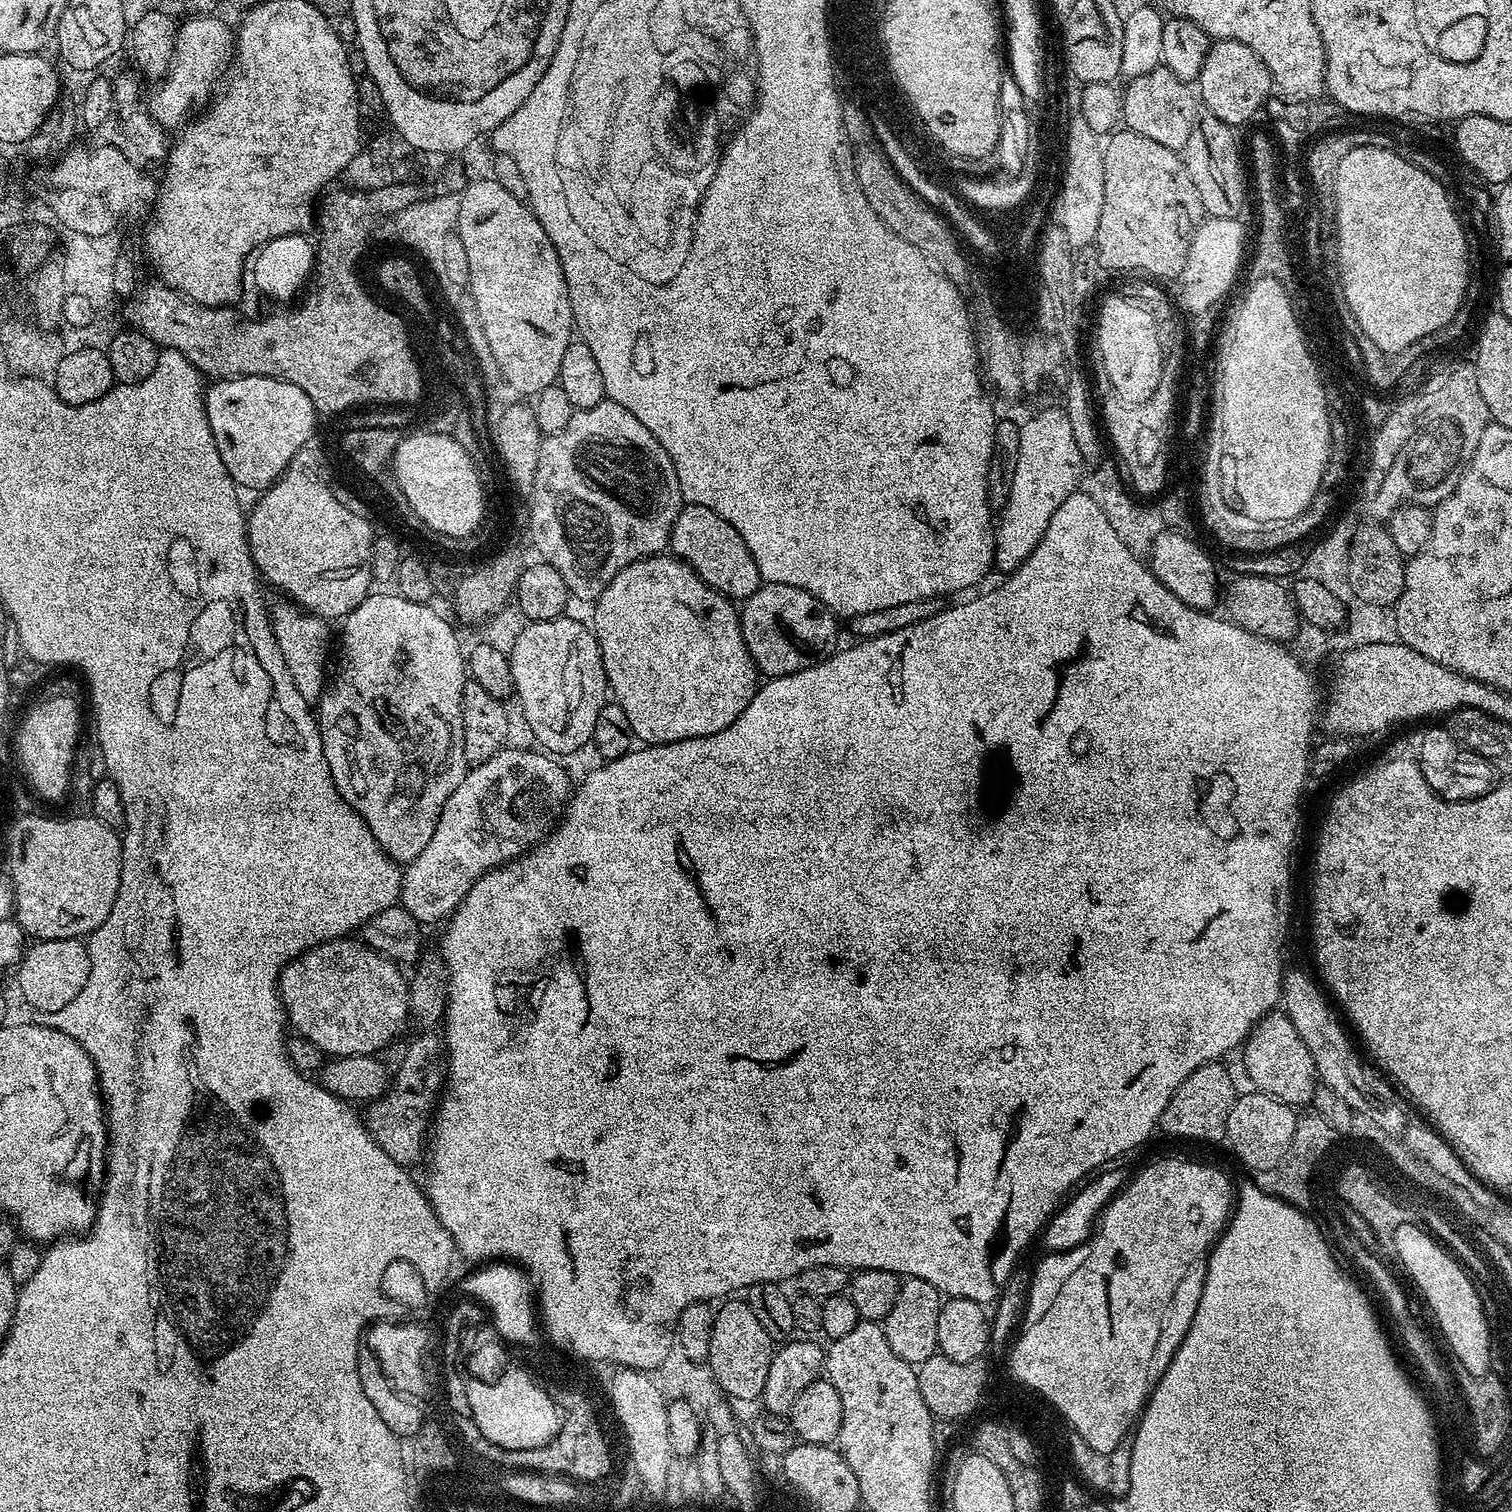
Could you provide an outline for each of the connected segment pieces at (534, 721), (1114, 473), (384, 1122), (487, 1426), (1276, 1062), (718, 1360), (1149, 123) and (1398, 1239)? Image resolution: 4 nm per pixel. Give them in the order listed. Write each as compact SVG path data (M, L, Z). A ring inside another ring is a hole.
M571 615L559 616L556 620L528 622L511 651L508 652L510 674L516 687L514 696L524 711L527 731L536 735L536 740L545 753L553 757L571 756L582 746L591 742L592 725L598 722L602 710L601 693L608 688L608 679L602 666L602 654L596 641L596 633L587 623L571 620Z
M1094 444L1079 445L1077 451L1078 460L1080 460L1080 472L1078 472L1076 482L1068 490L1068 494L1060 500L1058 510L1064 510L1067 503L1072 502L1075 497L1085 496L1086 502L1092 503L1094 510L1100 511L1099 517L1102 518L1102 522L1107 529L1112 529L1112 535L1116 534L1122 537L1124 544L1133 554L1141 558L1145 557L1152 547L1152 542L1156 540L1156 537L1160 535L1165 527L1159 507L1155 505L1148 506L1138 502L1142 500L1139 500L1137 497L1134 497L1135 499L1132 498L1128 494L1129 489L1126 486L1125 489L1121 483L1123 477L1117 463L1104 451L1097 450L1096 447L1097 445ZM1108 472L1110 472L1110 476L1108 476Z
M433 1036L425 1037L416 1043L408 1055L408 1060L404 1062L403 1071L400 1071L396 1091L372 1108L372 1128L375 1128L377 1136L380 1136L379 1144L390 1154L390 1158L405 1166L422 1163L424 1156L426 1160L426 1146L421 1141L421 1133L424 1129L424 1120L427 1120L432 1095L435 1095L440 1083L437 1048L439 1044Z
M473 1379L468 1386L468 1396L472 1397L472 1408L476 1408L476 1421L480 1428L492 1436L500 1448L506 1450L534 1450L548 1444L556 1432L557 1416L548 1400L528 1379L508 1379L500 1384Z
M1273 1010L1260 1019L1242 1045L1244 1068L1259 1091L1280 1100L1283 1104L1308 1106L1311 1105L1312 1095L1315 1094L1318 1077L1314 1062L1310 1058L1310 1050L1306 1050L1306 1042L1302 1042L1300 1035L1292 1031L1288 1021L1288 1017L1280 1010Z
M728 1298L720 1306L720 1309L715 1309L713 1328L710 1330L707 1371L724 1396L733 1396L736 1400L759 1401L764 1395L774 1342L766 1330L762 1330L762 1322L754 1318L754 1310L750 1310L747 1299Z
M1163 66L1150 70L1150 74L1142 74L1138 78L1128 80L1125 85L1122 88L1123 123L1127 131L1142 134L1142 138L1150 138L1150 142L1158 142L1158 146L1166 146L1173 150L1184 149L1198 119L1197 93L1193 89L1191 92L1188 89L1191 87L1180 80L1178 74Z
M1399 1223L1390 1241L1396 1247L1394 1256L1399 1267L1408 1271L1409 1278L1424 1295L1429 1308L1427 1311L1439 1335L1444 1335L1443 1343L1447 1351L1454 1360L1456 1355L1455 1363L1462 1368L1472 1368L1472 1372L1484 1372L1484 1364L1488 1364L1488 1332L1484 1332L1484 1315L1480 1312L1480 1304L1476 1304L1480 1289L1474 1282L1472 1285L1473 1277L1436 1236L1429 1234L1419 1224Z

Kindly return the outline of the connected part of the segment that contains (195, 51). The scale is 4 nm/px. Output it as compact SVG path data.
M196 14L191 17L193 20L179 25L174 63L168 69L167 76L153 87L157 88L148 100L147 111L161 129L179 129L193 115L192 108L199 109L207 105L217 87L216 79L219 78L220 71L229 67L234 56L234 32L218 17L216 14Z

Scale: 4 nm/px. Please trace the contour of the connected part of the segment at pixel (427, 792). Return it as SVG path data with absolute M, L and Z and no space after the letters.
M377 591L375 594L368 595L349 616L343 617L343 624L340 644L344 647L344 661L341 662L336 677L333 680L331 677L330 683L321 692L318 701L322 750L326 754L326 762L330 766L330 774L334 778L334 786L338 794L342 794L345 802L364 819L366 826L370 826L370 830L380 841L384 851L397 864L407 866L411 860L418 858L418 854L422 854L422 850L426 850L430 838L434 838L434 830L438 826L438 820L446 802L454 794L454 790L458 790L462 778L468 773L470 767L464 753L464 723L462 722L462 690L466 683L466 656L455 629L448 621L440 617L431 606L410 602L399 594L388 595Z

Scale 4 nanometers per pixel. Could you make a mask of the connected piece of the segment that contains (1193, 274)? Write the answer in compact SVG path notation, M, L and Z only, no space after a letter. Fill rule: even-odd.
M1217 216L1205 219L1190 242L1186 266L1178 278L1180 300L1191 314L1199 314L1217 307L1224 295L1233 291L1231 280L1236 273L1236 260L1246 247L1242 244L1242 222Z

